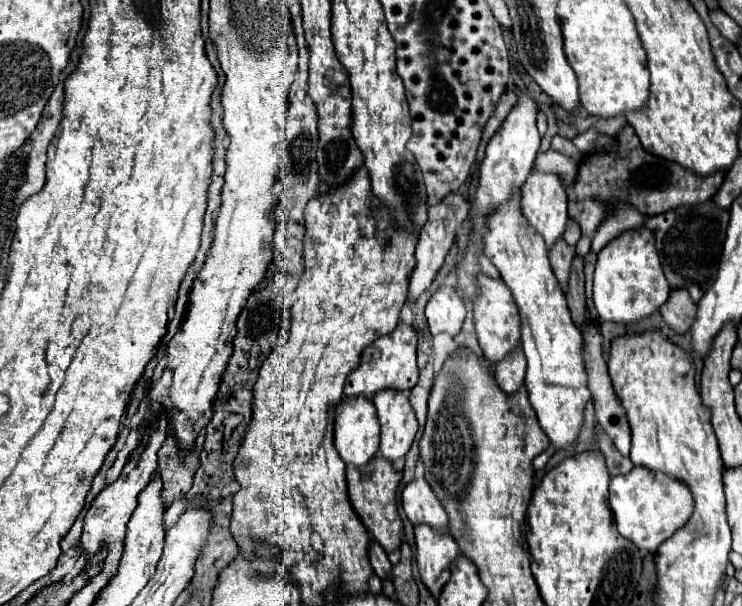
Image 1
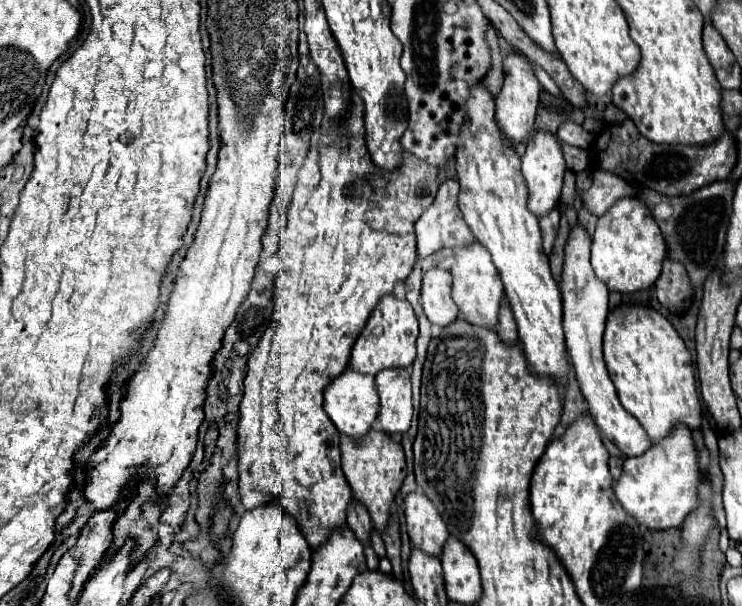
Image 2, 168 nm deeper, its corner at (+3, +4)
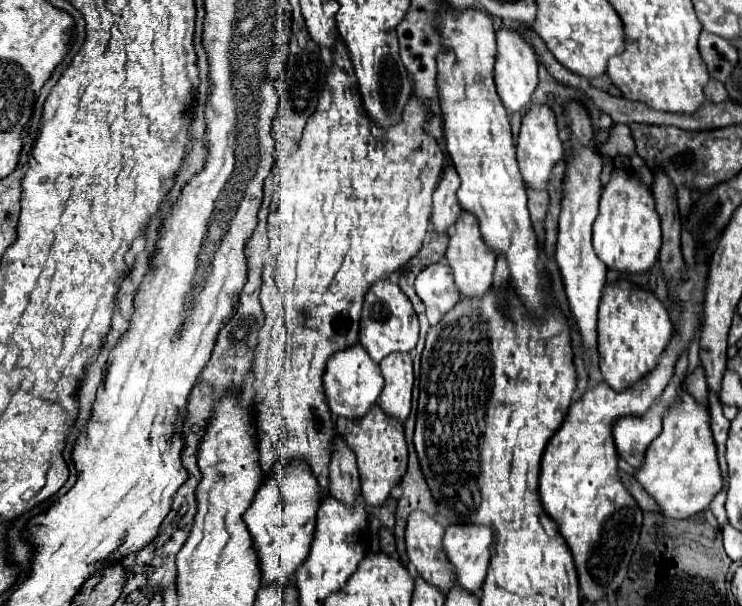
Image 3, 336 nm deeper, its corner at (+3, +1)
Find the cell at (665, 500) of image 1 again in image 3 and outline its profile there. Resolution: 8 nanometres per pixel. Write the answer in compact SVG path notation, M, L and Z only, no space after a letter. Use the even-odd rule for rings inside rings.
M681 390L679 406L671 406L663 416L663 430L649 444L645 462L637 470L637 480L659 502L667 518L689 518L707 510L709 502L723 488L709 408L701 406L689 392Z

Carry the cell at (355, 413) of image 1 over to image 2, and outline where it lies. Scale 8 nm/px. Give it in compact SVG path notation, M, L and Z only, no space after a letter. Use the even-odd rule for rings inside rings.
M351 369L343 371L343 375L339 375L339 379L333 379L333 383L325 389L323 409L327 411L327 415L331 417L341 435L353 441L363 439L371 431L379 413L379 395L375 391L373 375L359 375Z

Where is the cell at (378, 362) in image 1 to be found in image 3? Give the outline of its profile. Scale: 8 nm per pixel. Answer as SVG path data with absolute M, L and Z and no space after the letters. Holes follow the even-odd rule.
M389 278L371 284L371 290L365 294L363 312L361 312L361 328L359 342L365 346L373 362L381 362L391 352L411 352L419 338L419 322L417 314L409 302L409 298L401 292L397 284Z

